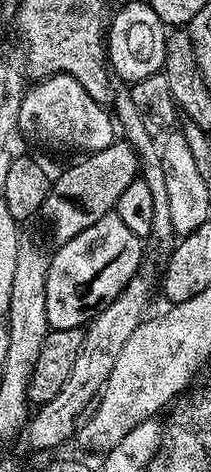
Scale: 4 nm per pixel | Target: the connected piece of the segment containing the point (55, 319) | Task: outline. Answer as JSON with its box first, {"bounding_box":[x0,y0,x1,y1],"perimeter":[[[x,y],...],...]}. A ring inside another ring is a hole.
{"bounding_box":[46,214,143,329],"perimeter":[[[110,214],[99,218],[95,226],[87,226],[83,234],[75,234],[71,242],[60,245],[56,249],[57,253],[52,253],[46,276],[47,322],[50,329],[81,328],[88,325],[89,321],[98,316],[104,308],[111,306],[111,302],[119,298],[127,282],[131,282],[131,278],[142,271],[141,244],[143,244],[142,237],[131,234],[123,218]]]}

